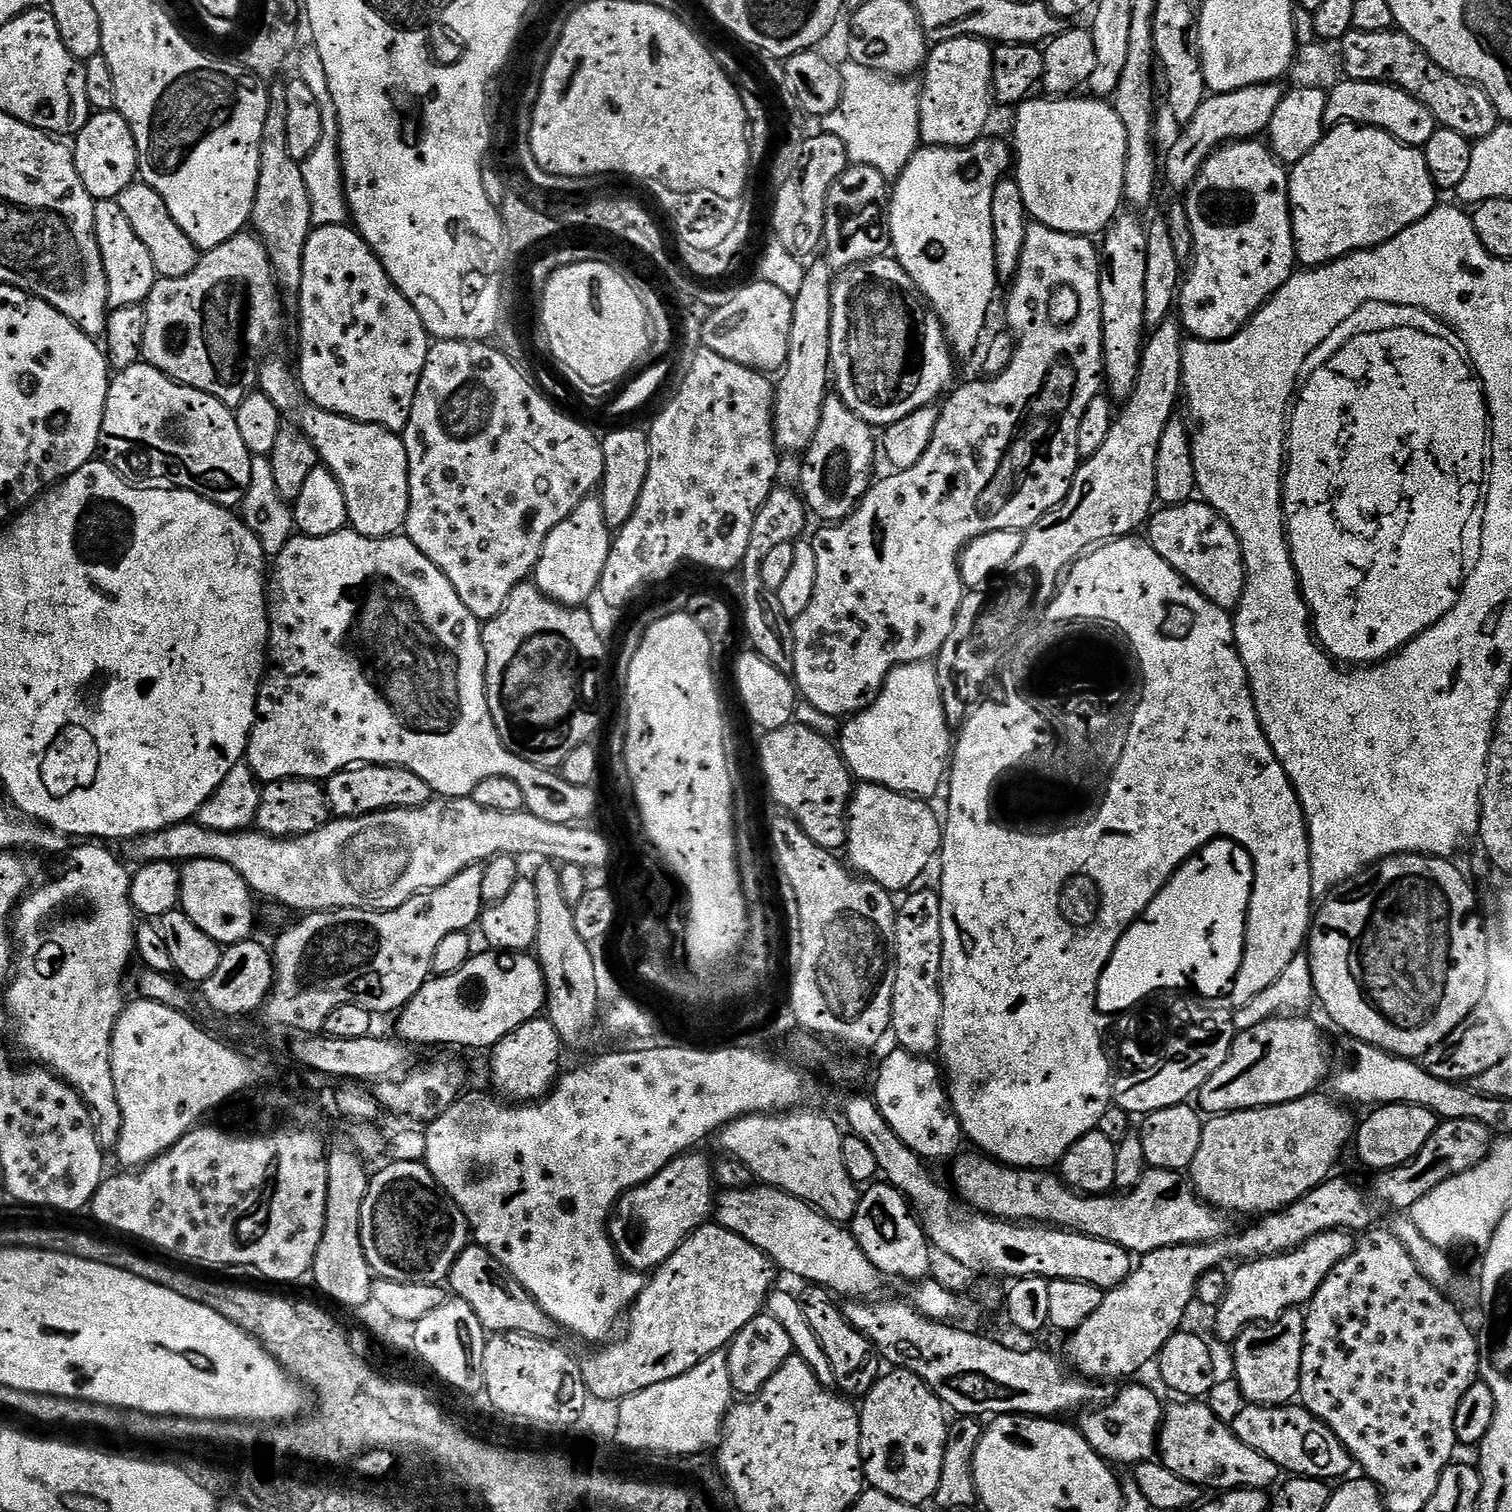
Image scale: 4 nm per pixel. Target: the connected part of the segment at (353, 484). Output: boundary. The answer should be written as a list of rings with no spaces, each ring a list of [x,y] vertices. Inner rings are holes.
[[[315,406],[298,419],[298,427],[316,447],[320,464],[332,471],[342,486],[351,531],[382,538],[397,535],[408,517],[408,459],[406,446],[397,433],[377,424],[363,424]]]

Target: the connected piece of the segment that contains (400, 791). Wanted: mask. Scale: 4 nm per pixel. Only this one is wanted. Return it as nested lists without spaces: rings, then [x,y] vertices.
[[[362,764],[343,768],[326,781],[328,807],[336,818],[365,816],[387,808],[420,808],[433,799],[433,792],[418,774],[405,768],[393,768],[391,764]]]

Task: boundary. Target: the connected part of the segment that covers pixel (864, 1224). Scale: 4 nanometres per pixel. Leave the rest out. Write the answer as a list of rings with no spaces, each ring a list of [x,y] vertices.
[[[876,1182],[863,1189],[856,1213],[850,1222],[850,1231],[862,1254],[870,1258],[881,1277],[901,1276],[904,1280],[920,1282],[931,1273],[928,1271],[932,1268],[934,1252],[928,1237],[924,1235],[924,1226],[914,1215],[904,1195],[893,1184]]]

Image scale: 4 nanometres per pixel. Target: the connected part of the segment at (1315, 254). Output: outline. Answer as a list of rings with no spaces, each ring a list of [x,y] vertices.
[[[1362,124],[1329,127],[1318,146],[1302,162],[1291,165],[1288,193],[1296,258],[1304,268],[1390,242],[1438,204],[1438,189],[1423,151]]]

